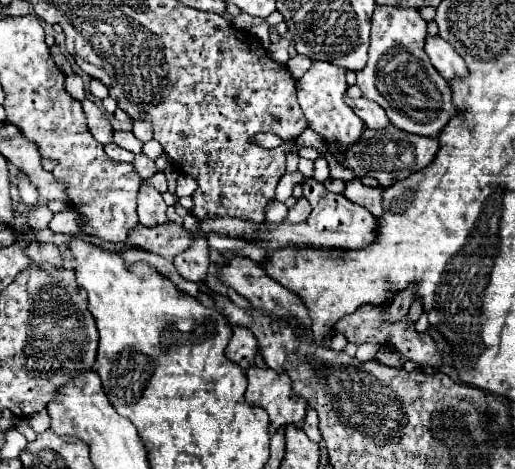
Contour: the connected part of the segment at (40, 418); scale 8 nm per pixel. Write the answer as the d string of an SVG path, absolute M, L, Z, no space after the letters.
M40 411L38 415L30 415L30 417L28 417L28 421L30 421L30 425L34 427L34 431L36 431L36 433L46 431L46 429L48 429L48 425L50 425L50 417L48 417L48 413L46 413L46 411Z

